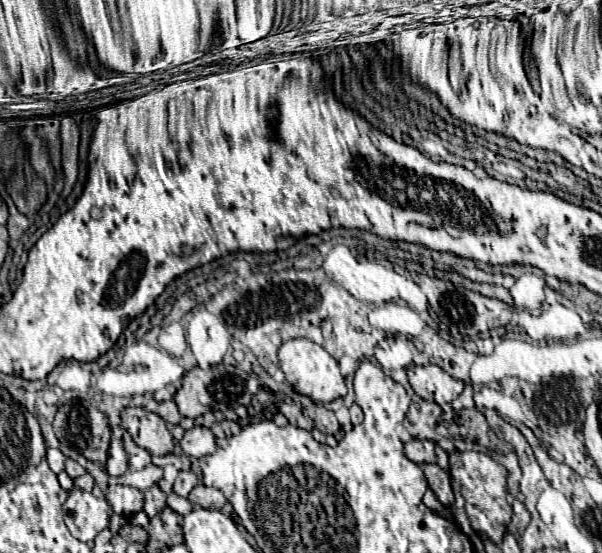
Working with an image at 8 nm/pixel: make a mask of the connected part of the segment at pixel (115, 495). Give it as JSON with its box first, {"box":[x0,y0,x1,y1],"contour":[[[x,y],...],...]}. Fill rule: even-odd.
{"box":[105,486,143,516],"contour":[[[109,486],[105,494],[113,512],[123,516],[133,516],[143,510],[143,492],[131,486]]]}

